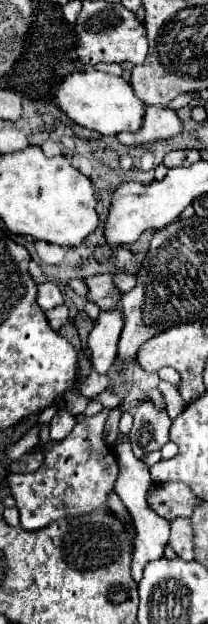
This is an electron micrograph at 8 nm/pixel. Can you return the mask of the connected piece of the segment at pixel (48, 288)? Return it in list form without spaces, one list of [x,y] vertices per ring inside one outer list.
[[[48,281],[48,283],[38,285],[38,305],[40,305],[44,311],[54,309],[54,307],[58,307],[58,305],[64,305],[62,291],[58,289],[56,283]]]

